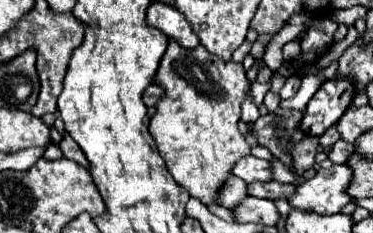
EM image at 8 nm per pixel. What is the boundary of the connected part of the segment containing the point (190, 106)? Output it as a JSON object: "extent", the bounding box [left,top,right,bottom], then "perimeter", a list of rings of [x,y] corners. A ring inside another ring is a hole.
{"extent":[150,38,250,204],"perimeter":[[[168,38],[168,48],[158,64],[154,84],[164,88],[164,94],[156,104],[156,114],[150,120],[150,134],[156,140],[160,156],[166,160],[174,180],[186,188],[192,198],[198,198],[202,204],[216,202],[218,188],[222,188],[224,180],[230,176],[230,168],[242,156],[250,154],[250,146],[238,130],[240,104],[244,102],[246,90],[250,88],[244,66],[234,64],[232,60],[218,60],[218,56],[206,52],[202,46],[186,50],[174,38]]]}

